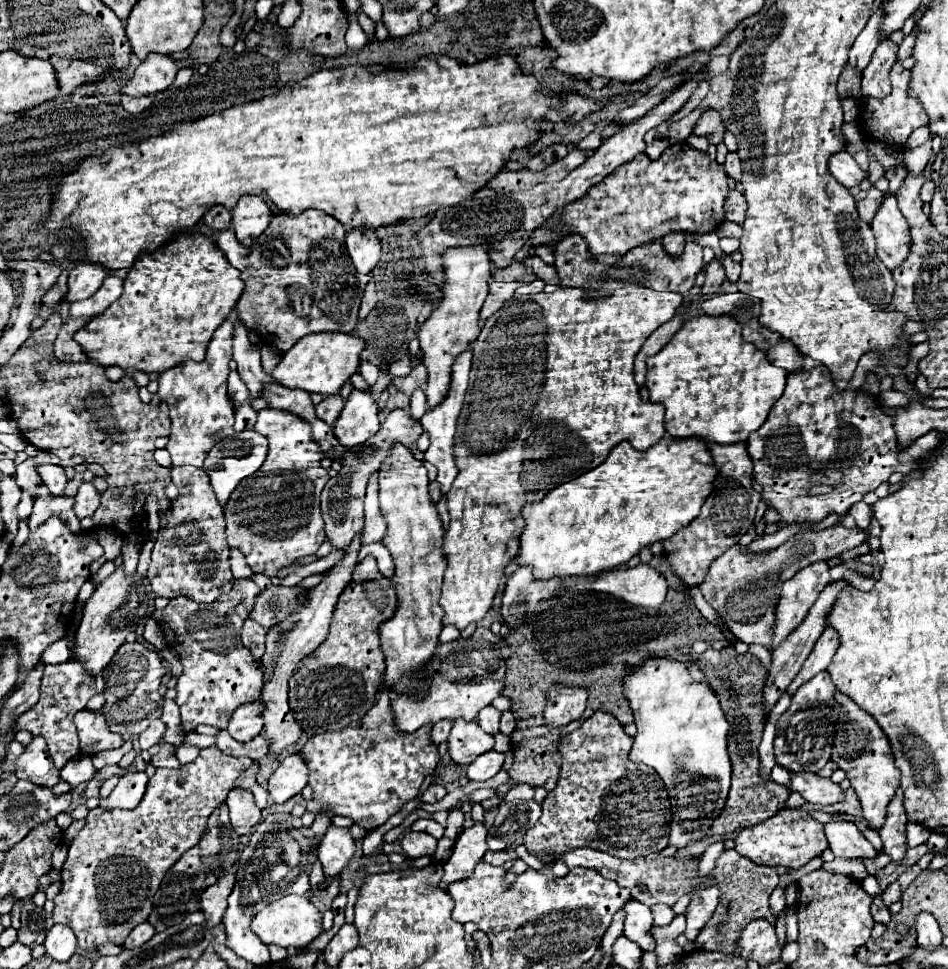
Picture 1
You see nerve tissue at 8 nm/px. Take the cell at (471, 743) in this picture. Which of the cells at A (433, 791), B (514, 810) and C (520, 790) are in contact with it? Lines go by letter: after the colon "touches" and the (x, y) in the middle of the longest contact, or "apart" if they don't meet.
A: apart
B: apart
C: apart

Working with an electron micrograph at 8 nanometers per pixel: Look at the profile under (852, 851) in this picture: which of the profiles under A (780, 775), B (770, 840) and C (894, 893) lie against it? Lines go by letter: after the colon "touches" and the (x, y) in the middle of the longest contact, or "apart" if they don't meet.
A: apart
B: touches (825, 836)
C: apart

